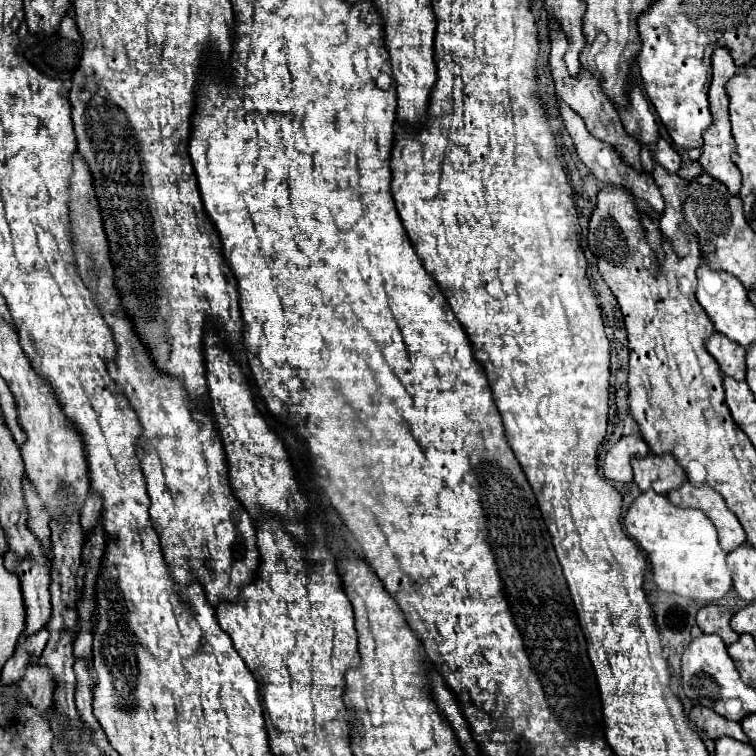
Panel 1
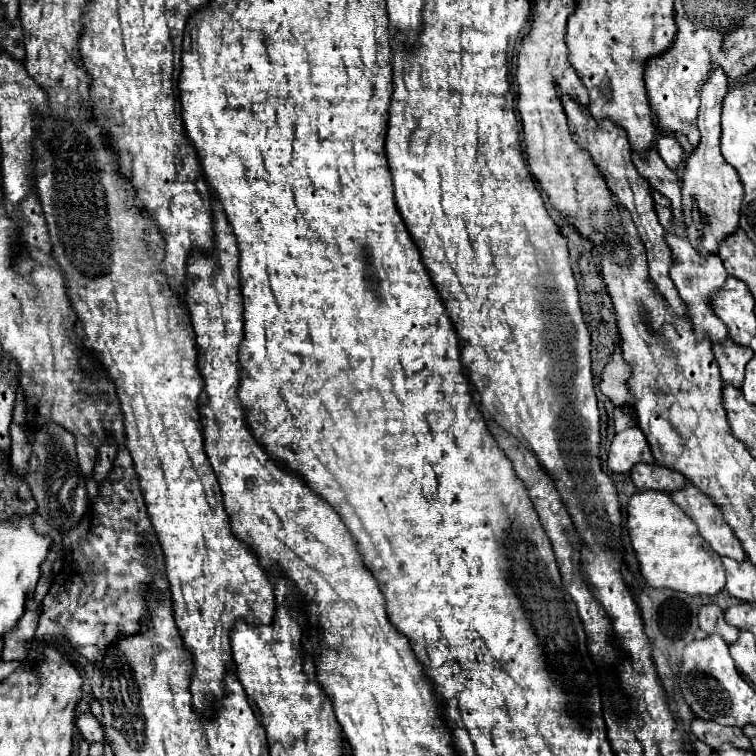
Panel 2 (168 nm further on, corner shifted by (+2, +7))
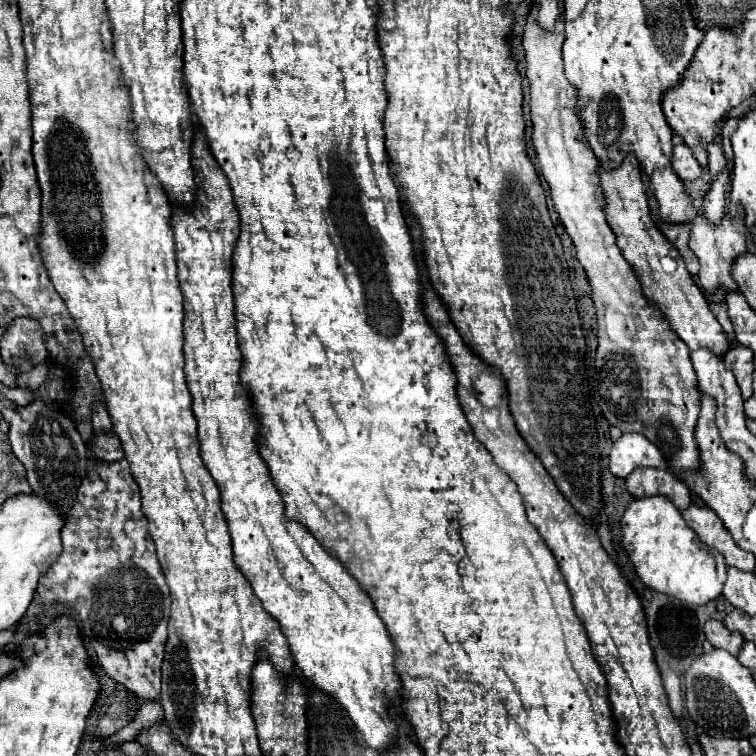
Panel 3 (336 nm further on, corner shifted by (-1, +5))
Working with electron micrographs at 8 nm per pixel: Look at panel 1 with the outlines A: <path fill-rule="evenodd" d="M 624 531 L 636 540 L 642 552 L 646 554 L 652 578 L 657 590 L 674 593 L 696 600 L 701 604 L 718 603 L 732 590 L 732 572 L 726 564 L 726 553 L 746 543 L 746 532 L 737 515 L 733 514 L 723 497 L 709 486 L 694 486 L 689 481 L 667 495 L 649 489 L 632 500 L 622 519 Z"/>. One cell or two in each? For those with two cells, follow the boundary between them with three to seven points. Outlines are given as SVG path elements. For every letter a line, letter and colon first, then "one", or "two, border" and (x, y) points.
A: two, border (667, 495), (676, 505), (700, 509), (714, 526), (718, 544), (726, 552)

